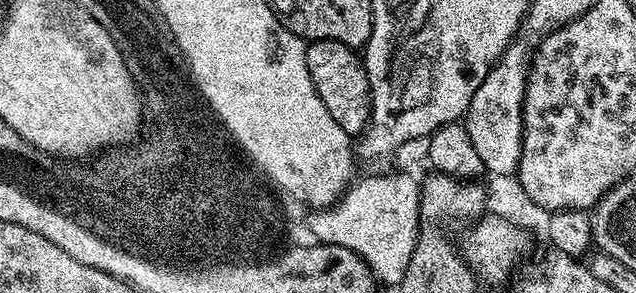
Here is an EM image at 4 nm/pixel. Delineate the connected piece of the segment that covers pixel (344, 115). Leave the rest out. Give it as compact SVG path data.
M313 39L306 46L306 69L314 81L322 105L330 112L330 117L346 129L350 136L358 133L372 119L372 86L364 68L364 60L353 48L342 45L342 41L333 39Z

